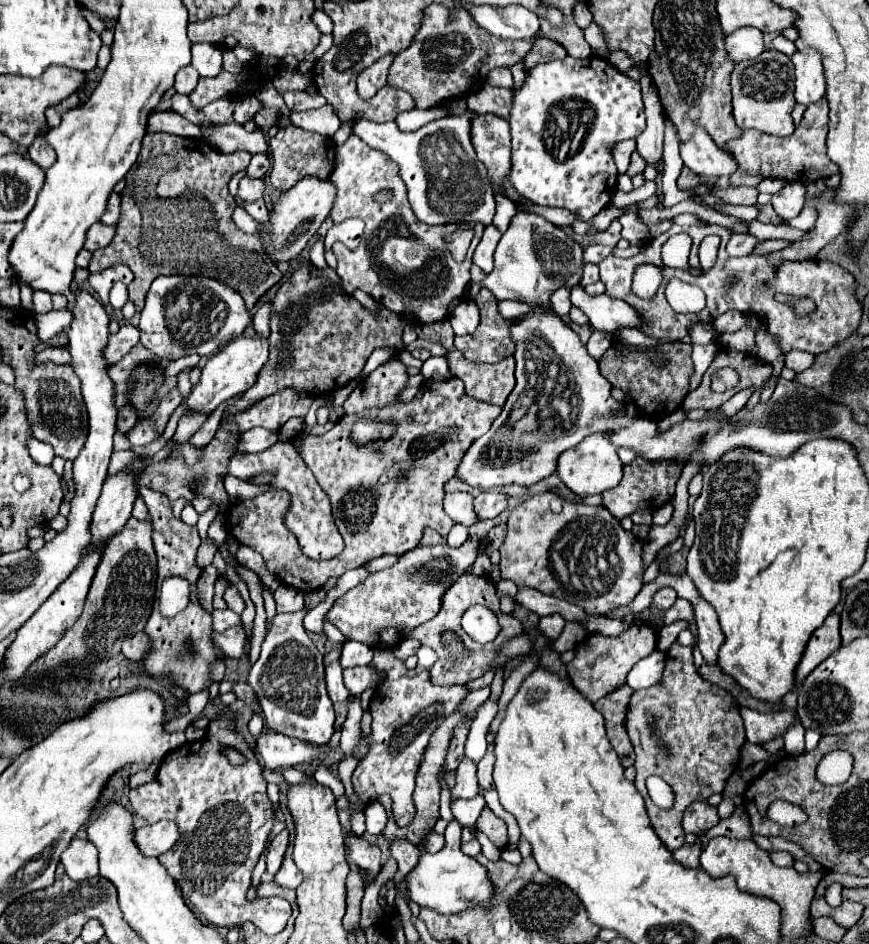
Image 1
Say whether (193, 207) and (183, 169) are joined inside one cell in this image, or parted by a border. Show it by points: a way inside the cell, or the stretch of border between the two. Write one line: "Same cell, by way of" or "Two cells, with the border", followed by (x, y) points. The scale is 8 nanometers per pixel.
Same cell, by way of (194, 199)

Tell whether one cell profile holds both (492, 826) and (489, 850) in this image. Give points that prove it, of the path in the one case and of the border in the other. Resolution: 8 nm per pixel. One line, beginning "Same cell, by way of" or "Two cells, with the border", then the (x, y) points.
Two cells, with the border (477, 830), (485, 833), (487, 838), (500, 849)

